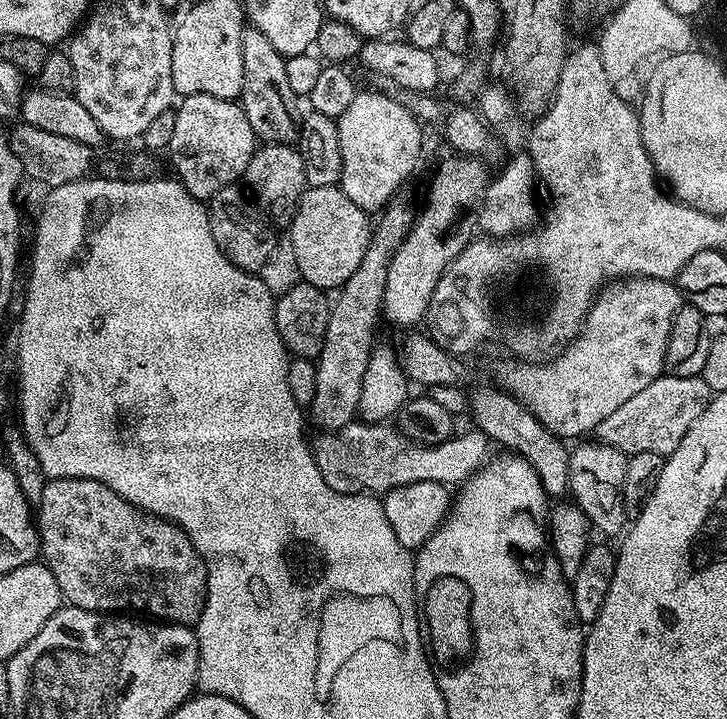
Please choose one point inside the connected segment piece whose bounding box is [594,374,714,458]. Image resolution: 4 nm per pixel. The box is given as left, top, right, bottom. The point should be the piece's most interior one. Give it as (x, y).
(653, 422)

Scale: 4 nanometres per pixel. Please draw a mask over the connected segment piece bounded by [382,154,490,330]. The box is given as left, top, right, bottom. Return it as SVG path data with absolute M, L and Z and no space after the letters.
M452 154L449 160L437 166L432 176L432 185L428 188L428 201L424 209L421 212L419 209L408 237L396 247L396 253L388 263L382 313L385 321L389 320L403 330L408 330L427 317L430 298L442 274L452 260L462 254L477 231L476 210L490 179L490 171L484 164L487 163L475 156Z

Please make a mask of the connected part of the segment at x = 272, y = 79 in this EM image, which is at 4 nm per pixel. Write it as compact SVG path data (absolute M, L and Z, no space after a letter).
M251 26L245 27L242 34L242 70L244 81L238 103L244 109L246 118L250 118L257 141L295 145L300 139L302 120L299 115L296 117L298 97L294 90L290 90L290 81L286 78L286 58L274 50L262 30Z

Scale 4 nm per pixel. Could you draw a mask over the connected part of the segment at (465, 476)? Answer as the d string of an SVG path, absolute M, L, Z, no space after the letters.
M353 422L337 432L317 435L317 440L311 441L310 449L318 474L322 474L326 486L342 494L383 494L414 482L460 486L485 467L489 459L488 437L479 430L471 431L465 436L453 435L452 439L441 444L416 444L387 423Z

